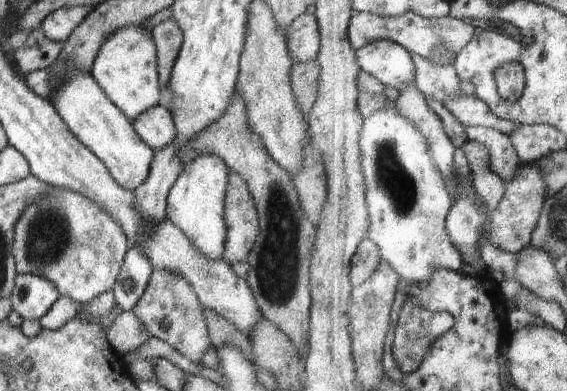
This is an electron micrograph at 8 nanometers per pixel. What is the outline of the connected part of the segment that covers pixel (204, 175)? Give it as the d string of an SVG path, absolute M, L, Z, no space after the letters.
M200 154L186 161L184 170L170 188L166 200L166 218L175 224L206 260L224 261L224 200L228 184L227 164L215 154Z

